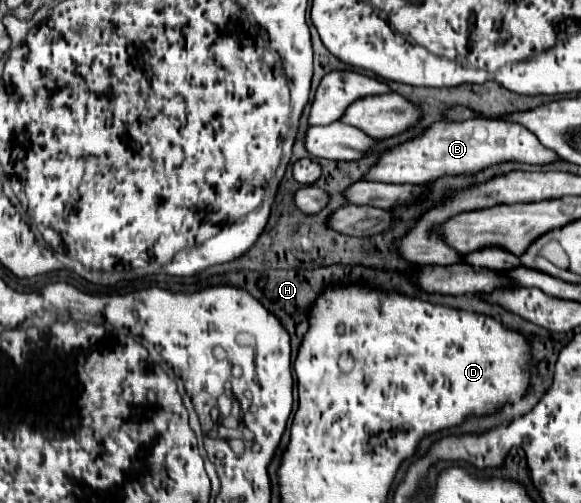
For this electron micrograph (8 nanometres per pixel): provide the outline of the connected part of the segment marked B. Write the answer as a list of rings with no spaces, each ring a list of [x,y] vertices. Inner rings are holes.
[[[473,118],[465,122],[437,122],[427,128],[421,136],[401,146],[387,150],[379,164],[371,168],[365,180],[379,180],[391,184],[423,184],[443,176],[477,174],[489,166],[503,162],[521,162],[531,166],[545,166],[557,162],[559,156],[545,148],[537,136],[533,136],[525,126],[509,120],[489,120]]]

